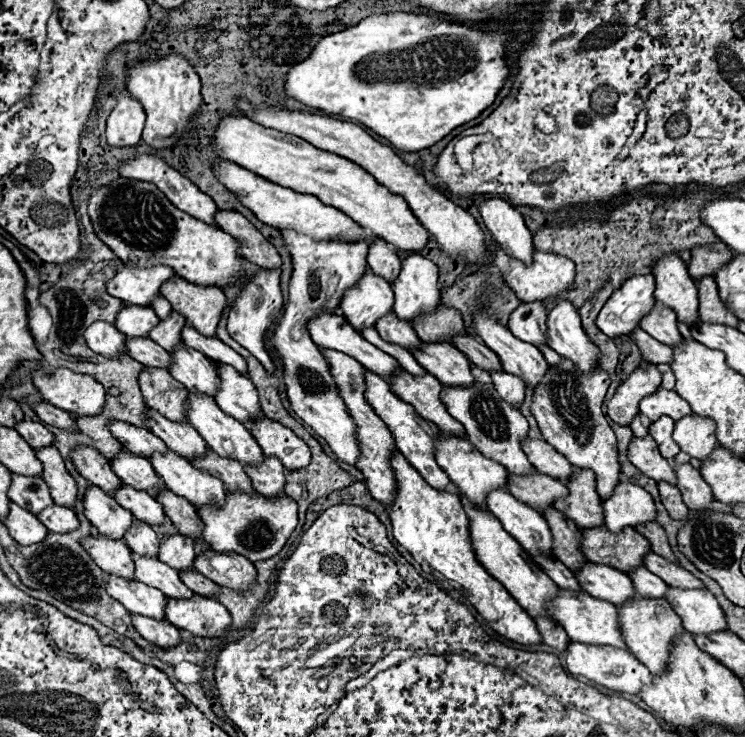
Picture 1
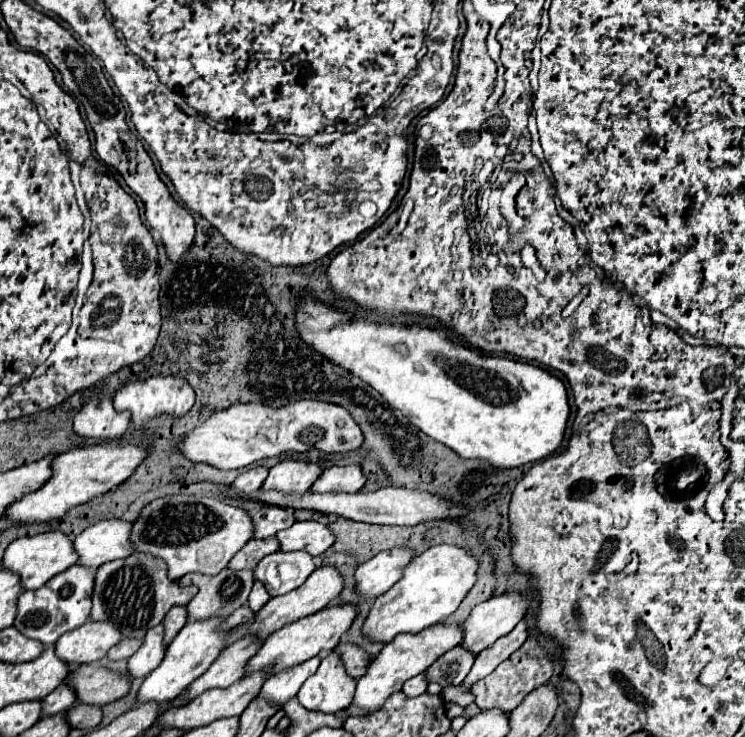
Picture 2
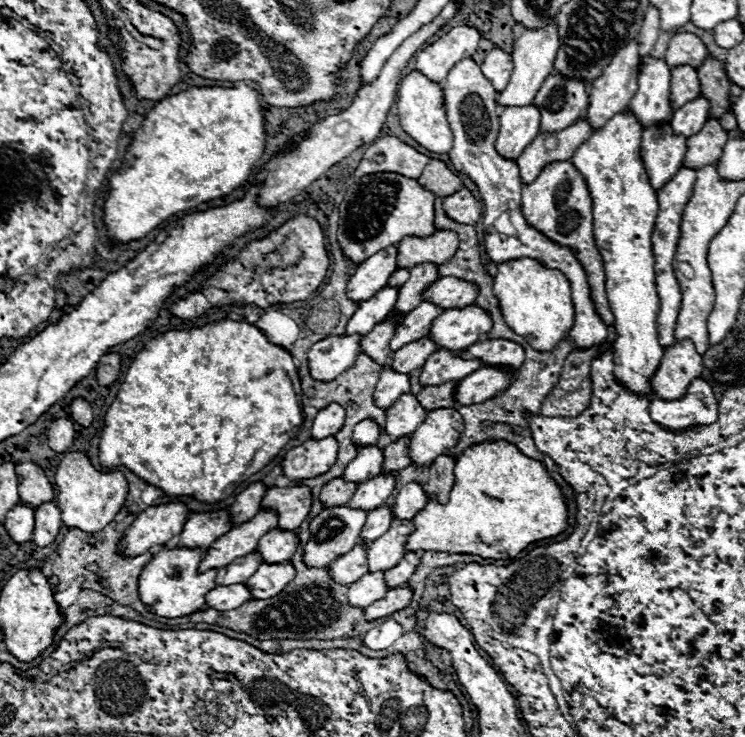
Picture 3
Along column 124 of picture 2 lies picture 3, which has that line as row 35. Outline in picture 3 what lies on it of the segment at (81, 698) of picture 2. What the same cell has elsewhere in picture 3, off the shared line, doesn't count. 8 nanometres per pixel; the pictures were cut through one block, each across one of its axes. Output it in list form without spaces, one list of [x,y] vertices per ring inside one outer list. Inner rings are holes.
[[[684,32],[684,34],[676,34],[670,38],[670,46],[664,58],[666,58],[666,64],[670,66],[688,64],[692,68],[700,68],[706,56],[708,56],[708,50],[704,42],[698,36]]]

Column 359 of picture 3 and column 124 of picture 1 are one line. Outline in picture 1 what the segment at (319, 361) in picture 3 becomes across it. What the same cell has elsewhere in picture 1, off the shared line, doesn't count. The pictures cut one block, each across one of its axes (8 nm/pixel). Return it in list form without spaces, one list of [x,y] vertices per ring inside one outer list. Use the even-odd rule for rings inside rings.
[[[94,322],[88,330],[86,330],[86,342],[88,346],[98,352],[100,356],[110,356],[110,358],[118,358],[122,354],[126,354],[126,336],[122,332],[118,332],[112,324],[106,322]]]

